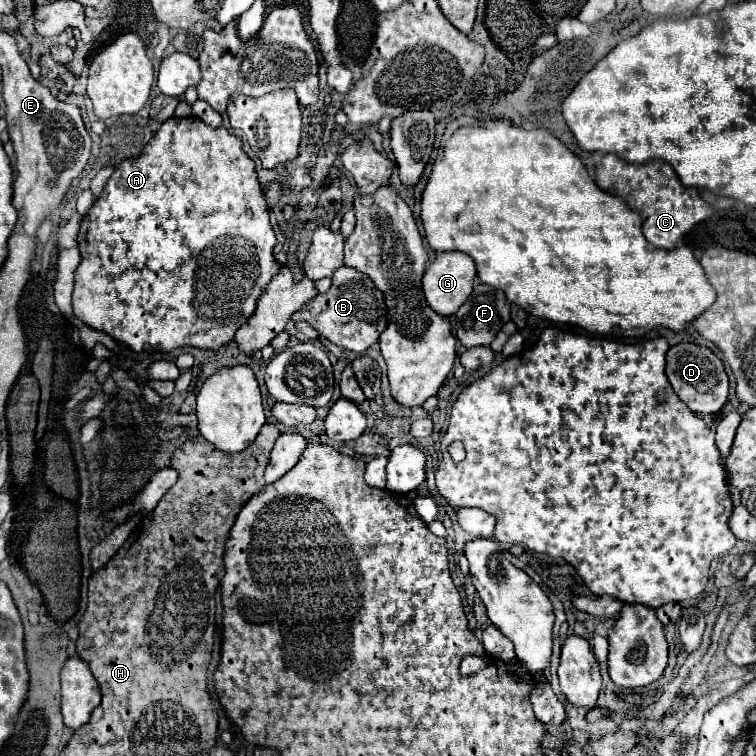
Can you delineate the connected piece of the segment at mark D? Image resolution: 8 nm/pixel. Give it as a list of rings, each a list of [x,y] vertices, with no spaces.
[[[681,343],[671,347],[667,353],[667,377],[679,399],[699,415],[717,413],[727,403],[727,373],[723,369],[721,359],[707,347],[695,343]]]

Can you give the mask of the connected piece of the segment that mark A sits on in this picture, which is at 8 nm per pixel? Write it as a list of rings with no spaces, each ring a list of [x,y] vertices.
[[[171,117],[165,121],[153,139],[145,145],[143,153],[133,159],[121,161],[113,175],[109,177],[103,193],[93,203],[89,213],[81,219],[79,229],[79,251],[81,263],[75,271],[75,291],[73,291],[73,313],[89,327],[111,335],[115,341],[125,343],[133,351],[161,351],[171,353],[181,347],[199,347],[199,349],[219,349],[223,343],[231,341],[235,331],[253,315],[259,295],[265,291],[267,283],[279,271],[279,263],[273,257],[275,233],[269,223],[269,207],[263,197],[261,185],[257,181],[255,163],[243,151],[243,143],[237,135],[229,133],[225,127],[209,127],[197,117]]]

